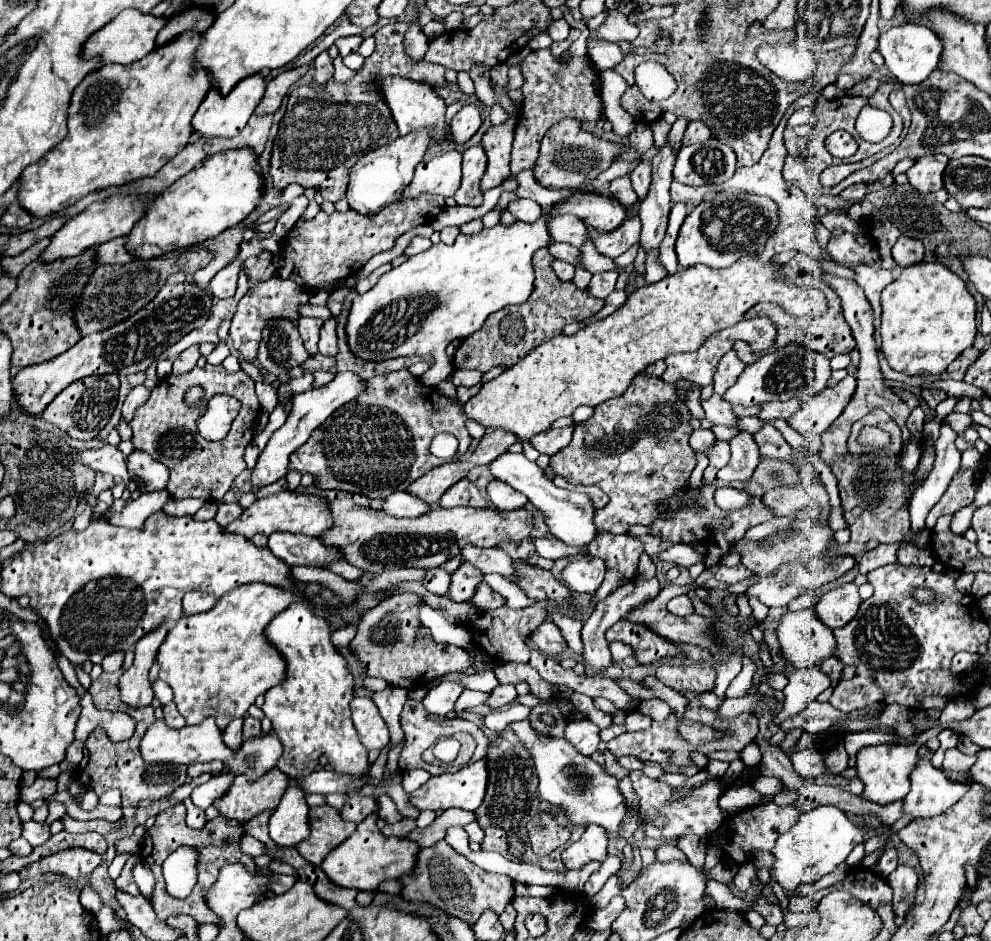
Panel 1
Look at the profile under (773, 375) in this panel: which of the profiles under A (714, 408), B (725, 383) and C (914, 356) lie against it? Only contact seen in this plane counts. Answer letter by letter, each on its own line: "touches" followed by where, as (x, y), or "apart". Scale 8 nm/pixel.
A: touches (726, 400)
B: touches (735, 381)
C: apart

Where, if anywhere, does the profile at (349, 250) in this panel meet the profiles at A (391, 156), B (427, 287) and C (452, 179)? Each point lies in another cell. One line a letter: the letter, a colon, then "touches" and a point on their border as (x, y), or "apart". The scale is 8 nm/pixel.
A: touches (377, 213)
B: apart
C: touches (423, 193)

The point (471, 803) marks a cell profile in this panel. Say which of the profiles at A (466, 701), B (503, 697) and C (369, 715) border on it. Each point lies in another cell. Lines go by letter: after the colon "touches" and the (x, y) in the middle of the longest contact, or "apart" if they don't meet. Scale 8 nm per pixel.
A: apart
B: apart
C: apart

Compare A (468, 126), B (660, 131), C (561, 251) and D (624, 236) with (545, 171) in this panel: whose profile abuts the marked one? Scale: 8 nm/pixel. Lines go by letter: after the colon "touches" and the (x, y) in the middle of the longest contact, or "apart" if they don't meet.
A: apart
B: touches (652, 134)
C: apart
D: apart

